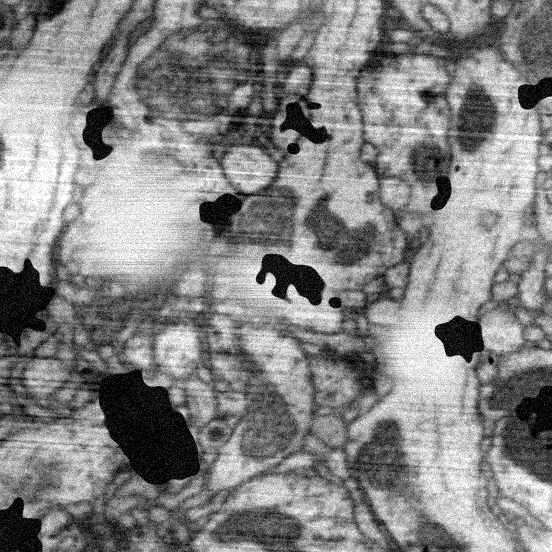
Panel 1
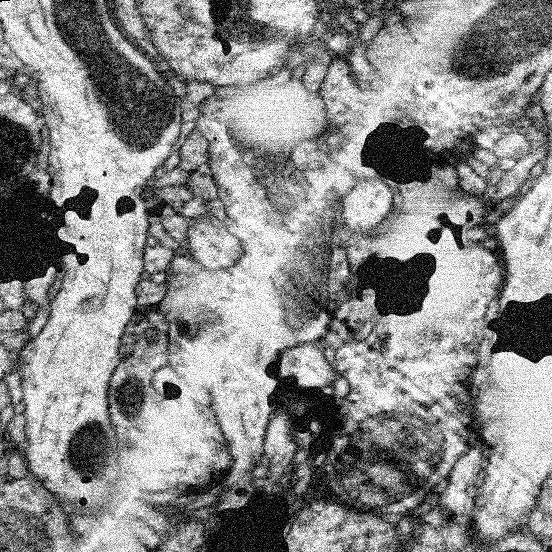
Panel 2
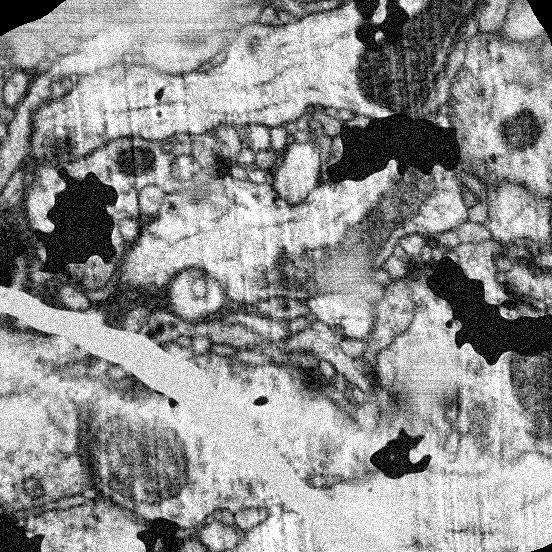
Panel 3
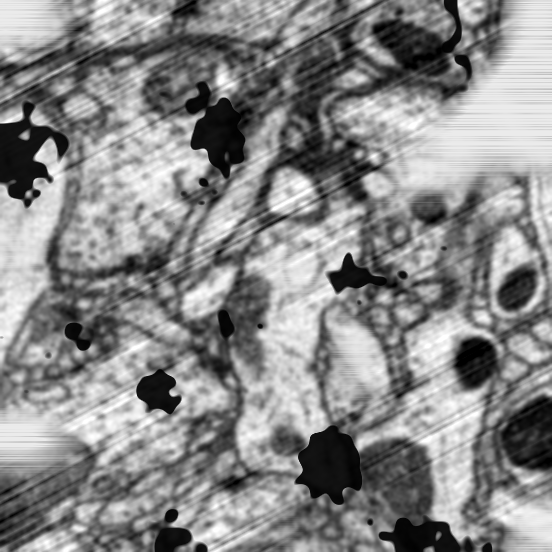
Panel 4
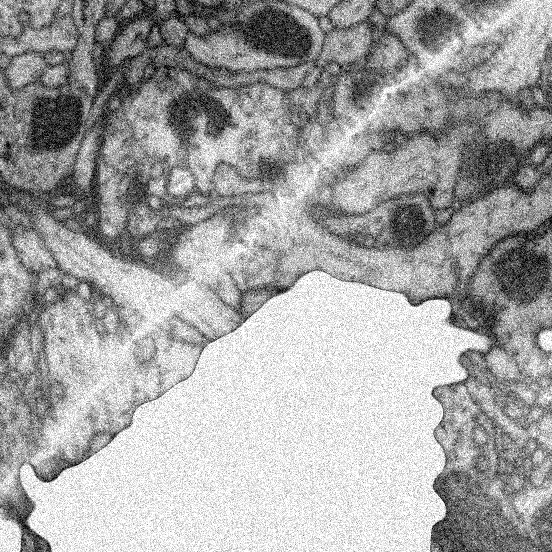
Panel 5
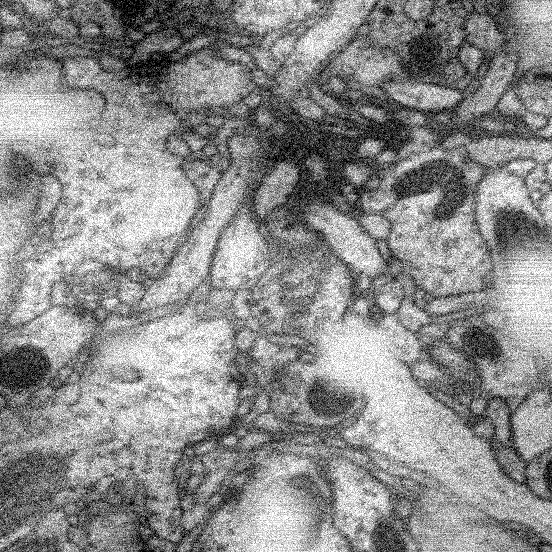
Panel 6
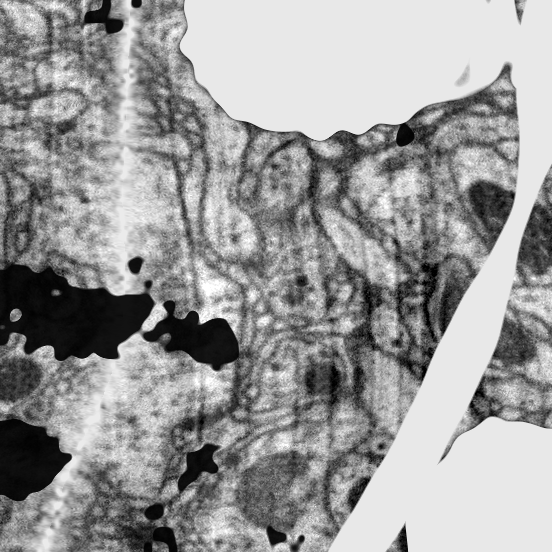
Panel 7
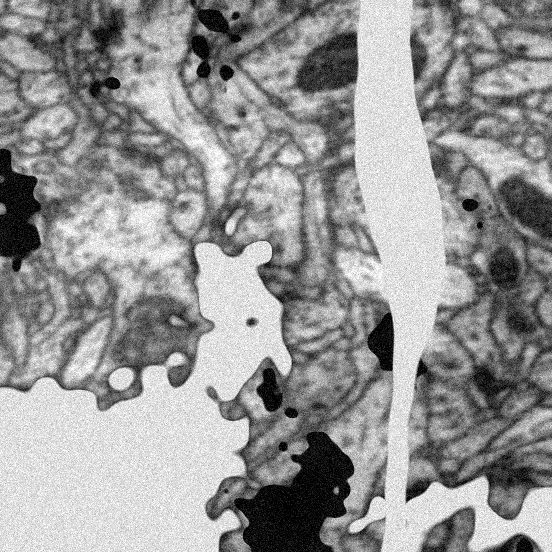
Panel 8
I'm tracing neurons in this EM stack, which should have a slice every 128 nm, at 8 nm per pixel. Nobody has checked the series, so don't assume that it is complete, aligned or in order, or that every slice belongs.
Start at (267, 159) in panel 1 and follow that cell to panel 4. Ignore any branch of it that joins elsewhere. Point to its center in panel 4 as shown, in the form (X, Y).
(291, 193)

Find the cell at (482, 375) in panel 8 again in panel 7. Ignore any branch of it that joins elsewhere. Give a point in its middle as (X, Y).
(417, 320)

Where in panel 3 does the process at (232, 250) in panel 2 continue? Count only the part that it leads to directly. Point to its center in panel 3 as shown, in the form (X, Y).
(295, 177)

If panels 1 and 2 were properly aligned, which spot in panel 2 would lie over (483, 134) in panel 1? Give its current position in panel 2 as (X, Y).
(78, 446)

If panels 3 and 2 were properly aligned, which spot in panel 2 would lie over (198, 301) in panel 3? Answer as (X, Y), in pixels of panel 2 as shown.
(297, 359)

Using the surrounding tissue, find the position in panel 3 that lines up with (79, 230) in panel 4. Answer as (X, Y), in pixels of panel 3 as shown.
(338, 462)

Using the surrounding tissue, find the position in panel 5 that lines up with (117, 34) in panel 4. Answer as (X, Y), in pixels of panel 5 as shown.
(21, 429)

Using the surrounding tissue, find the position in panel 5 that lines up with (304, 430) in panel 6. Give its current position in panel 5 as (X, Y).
(438, 253)

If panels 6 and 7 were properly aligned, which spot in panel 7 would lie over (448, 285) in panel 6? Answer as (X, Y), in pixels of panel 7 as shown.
(435, 266)

